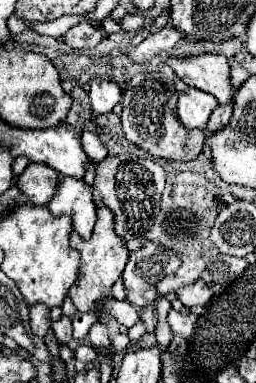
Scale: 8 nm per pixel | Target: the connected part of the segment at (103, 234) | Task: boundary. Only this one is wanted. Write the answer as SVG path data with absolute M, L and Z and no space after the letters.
M99 204L97 210L99 210L99 218L89 240L83 240L75 230L71 230L71 236L69 236L71 246L81 254L81 274L69 290L69 296L79 312L89 312L89 310L97 312L95 302L101 298L111 298L111 286L115 284L115 280L121 278L121 272L129 258L127 246L121 242L121 238L113 230L113 212L105 204Z

